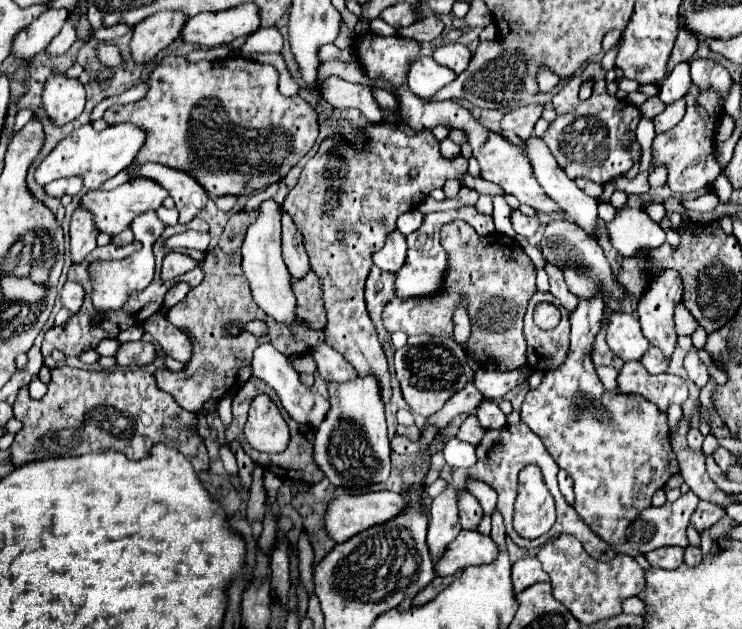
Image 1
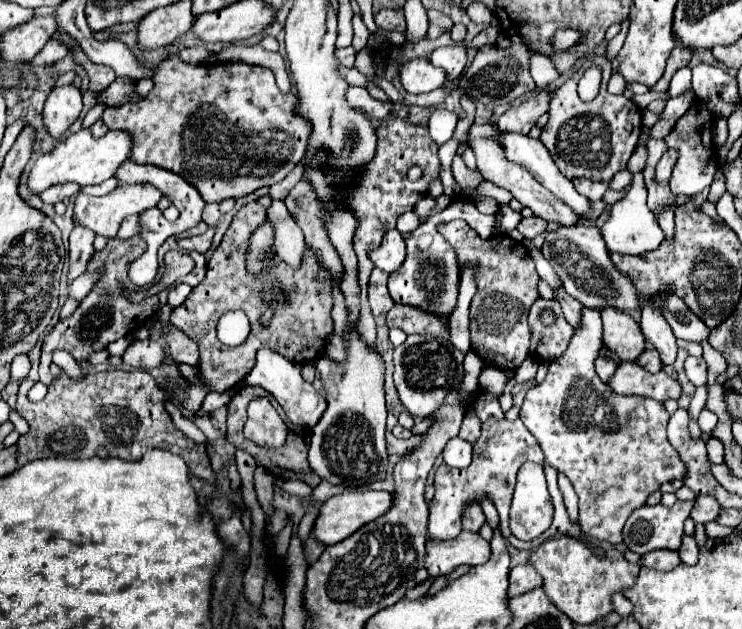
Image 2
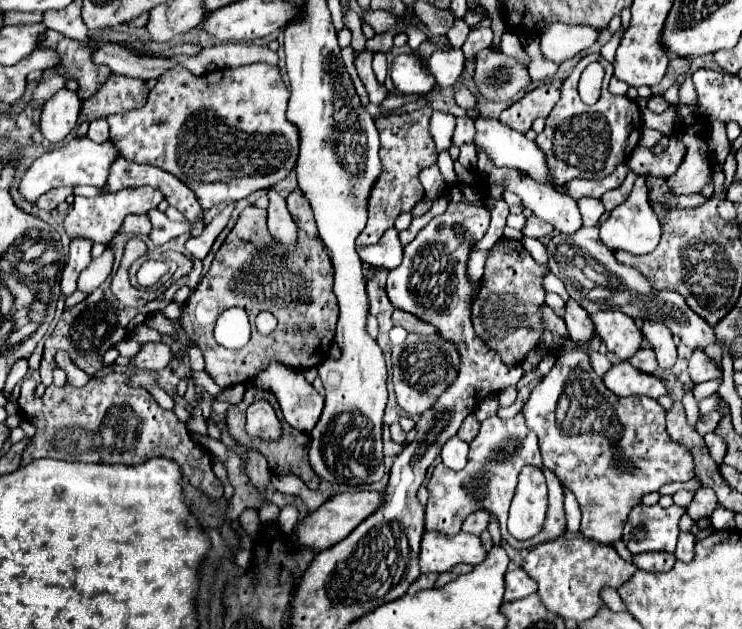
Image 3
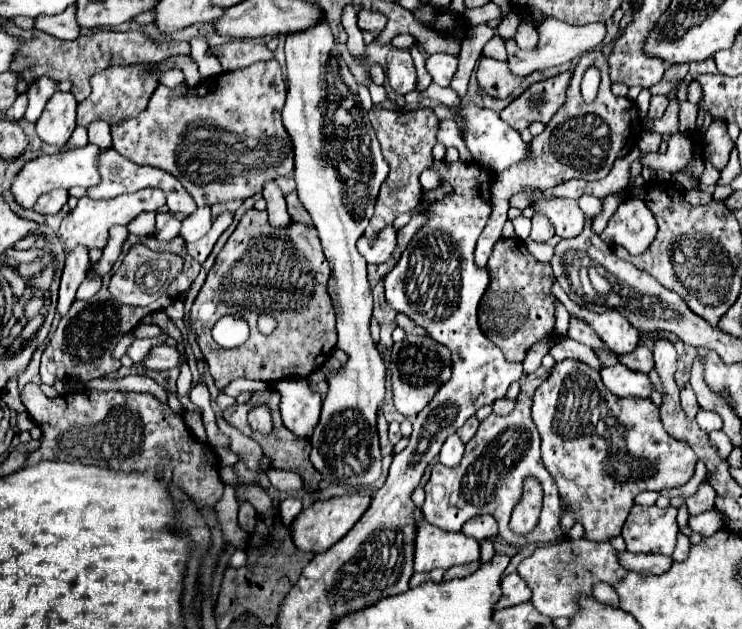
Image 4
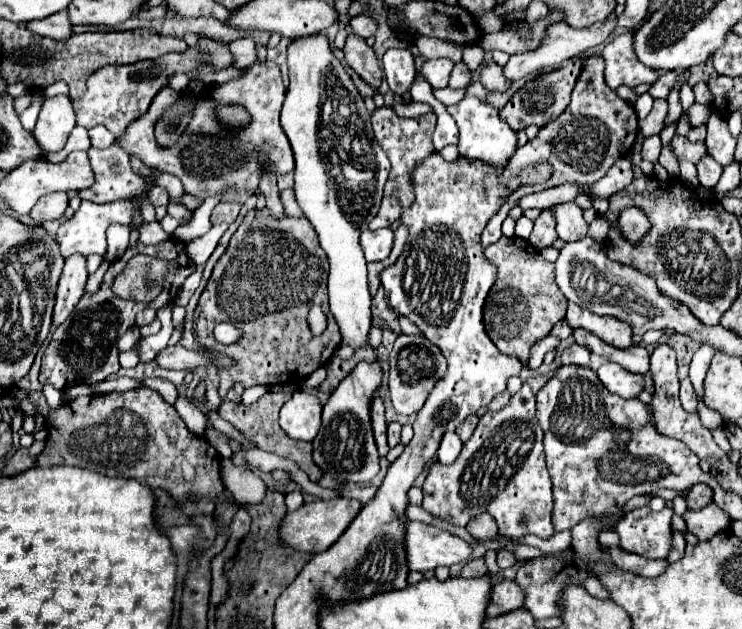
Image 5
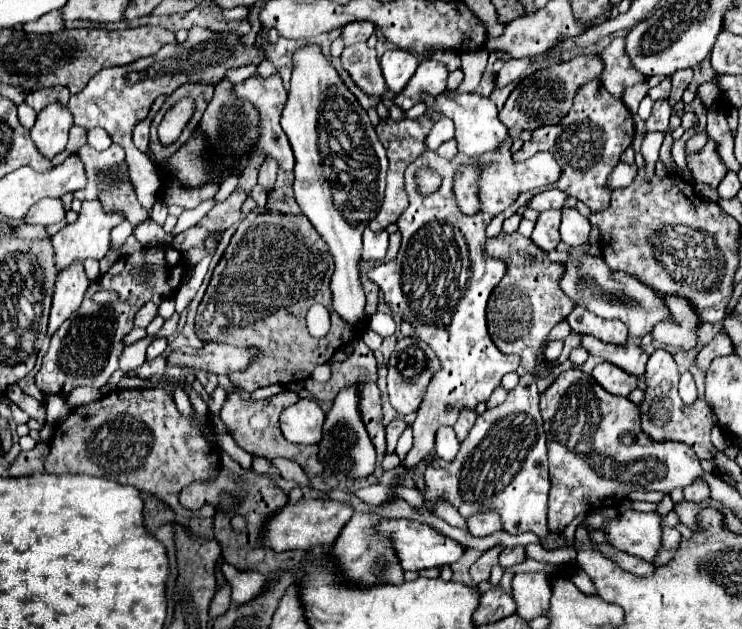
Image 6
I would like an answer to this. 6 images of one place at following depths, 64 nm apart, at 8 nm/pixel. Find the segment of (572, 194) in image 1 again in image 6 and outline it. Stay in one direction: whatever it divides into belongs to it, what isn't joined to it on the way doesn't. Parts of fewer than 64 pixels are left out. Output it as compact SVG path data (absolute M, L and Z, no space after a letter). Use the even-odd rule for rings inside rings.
M460 94L458 98L450 100L446 96L436 96L436 106L428 110L428 116L432 120L438 120L438 112L452 118L456 124L456 142L458 152L466 156L482 156L486 152L498 150L508 140L508 128L498 118L498 110L490 98L478 96L478 94Z

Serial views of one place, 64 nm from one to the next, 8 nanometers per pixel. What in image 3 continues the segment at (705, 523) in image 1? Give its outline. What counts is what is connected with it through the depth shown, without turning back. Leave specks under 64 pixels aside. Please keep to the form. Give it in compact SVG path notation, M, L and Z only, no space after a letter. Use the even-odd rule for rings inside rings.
M698 488L696 494L694 494L694 500L692 504L688 506L688 516L698 522L702 518L710 518L712 512L716 510L718 506L718 500L716 500L716 494L710 490L710 488Z

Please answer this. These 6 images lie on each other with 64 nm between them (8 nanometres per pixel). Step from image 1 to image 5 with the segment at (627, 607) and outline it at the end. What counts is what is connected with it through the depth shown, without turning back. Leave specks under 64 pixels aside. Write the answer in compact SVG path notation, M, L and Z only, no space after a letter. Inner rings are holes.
M586 578L584 580L584 588L594 596L594 598L602 598L602 600L610 600L608 590L604 590L606 586L598 580L598 578Z

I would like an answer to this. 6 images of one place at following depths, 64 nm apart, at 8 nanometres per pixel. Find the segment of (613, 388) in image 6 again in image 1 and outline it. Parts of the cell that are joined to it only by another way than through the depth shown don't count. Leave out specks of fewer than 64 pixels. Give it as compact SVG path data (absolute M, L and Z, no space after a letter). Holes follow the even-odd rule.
M624 362L622 370L618 374L618 386L620 386L620 392L624 392L624 394L640 394L640 396L648 398L650 402L654 402L658 406L660 412L666 412L670 404L682 406L688 400L688 384L684 378L672 376L672 374L652 376L646 372L642 362Z

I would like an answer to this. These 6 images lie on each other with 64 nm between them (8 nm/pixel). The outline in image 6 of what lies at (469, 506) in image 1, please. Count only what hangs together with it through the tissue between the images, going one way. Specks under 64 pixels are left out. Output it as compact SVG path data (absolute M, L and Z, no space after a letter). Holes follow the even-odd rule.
M478 512L476 516L470 516L466 520L468 524L468 532L472 536L488 536L488 534L494 534L496 530L500 530L500 518L496 512Z

